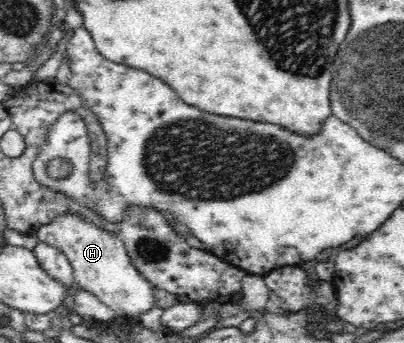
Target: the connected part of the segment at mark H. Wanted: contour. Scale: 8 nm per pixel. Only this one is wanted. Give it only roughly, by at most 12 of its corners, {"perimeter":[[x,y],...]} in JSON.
{"perimeter":[[72,214],[33,234],[76,283],[136,320],[154,285],[118,236]]}

